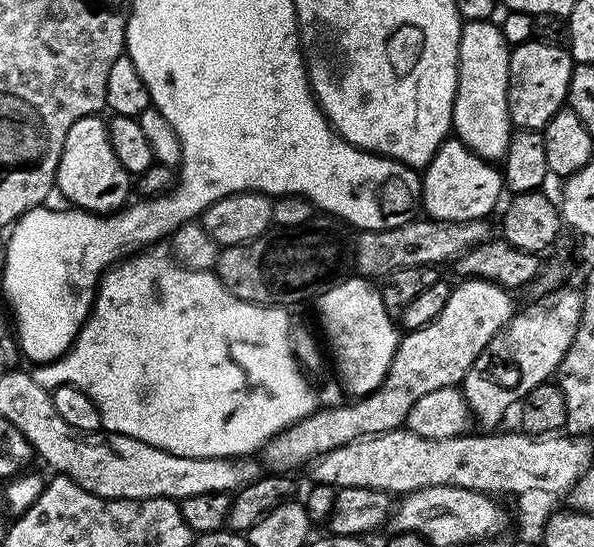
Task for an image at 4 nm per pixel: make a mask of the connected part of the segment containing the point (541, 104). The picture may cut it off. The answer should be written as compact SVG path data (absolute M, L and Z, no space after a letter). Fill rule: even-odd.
M532 38L510 49L509 58L509 118L516 129L542 130L567 104L573 61L566 47L542 44Z

